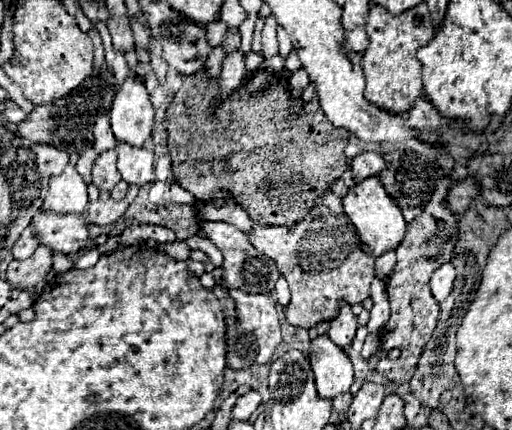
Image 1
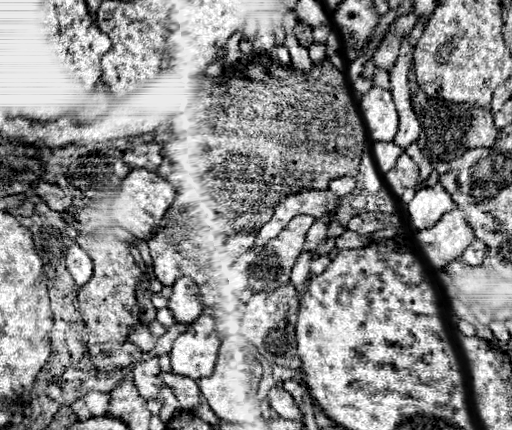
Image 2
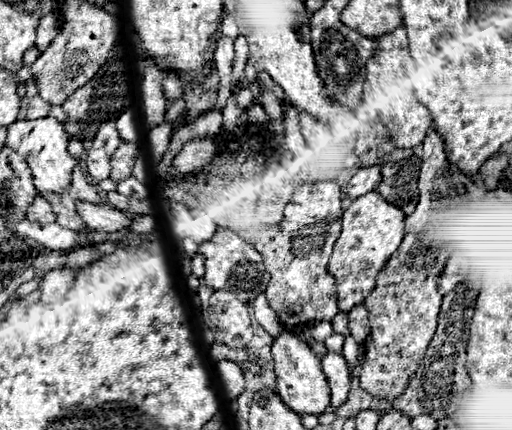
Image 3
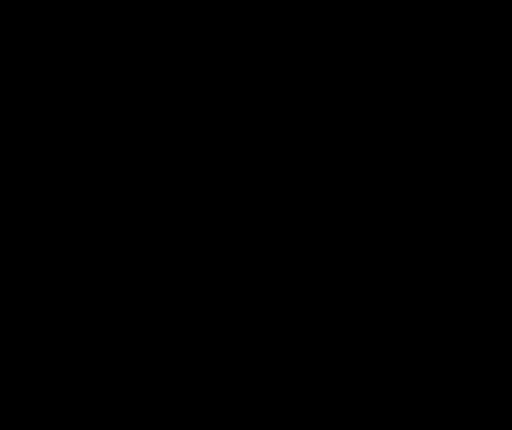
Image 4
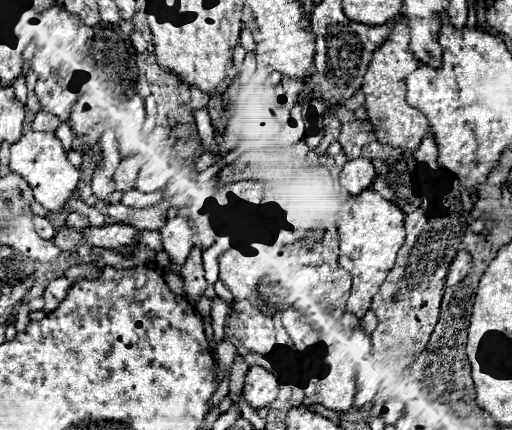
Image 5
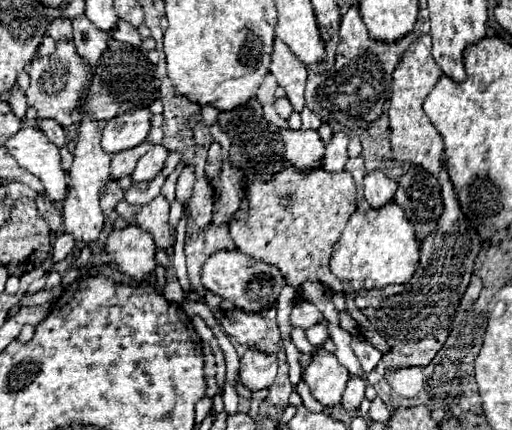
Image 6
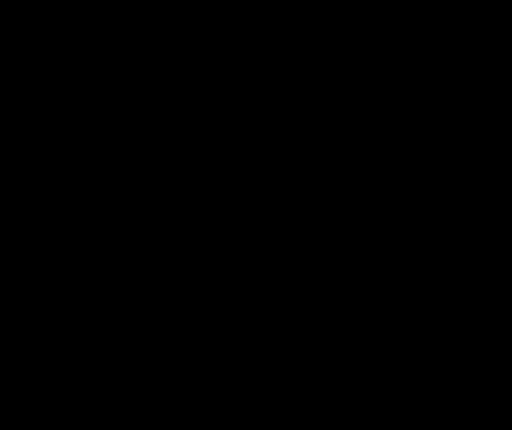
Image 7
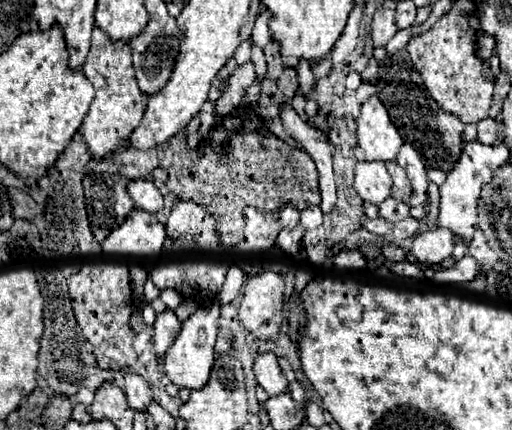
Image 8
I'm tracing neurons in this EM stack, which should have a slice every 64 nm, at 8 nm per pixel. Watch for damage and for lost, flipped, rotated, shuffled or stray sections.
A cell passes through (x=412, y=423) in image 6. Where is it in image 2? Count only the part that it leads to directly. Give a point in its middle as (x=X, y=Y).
(x=125, y=406)

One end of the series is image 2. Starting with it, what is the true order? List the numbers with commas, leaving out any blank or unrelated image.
2, 1, 8, 3, 5, 6

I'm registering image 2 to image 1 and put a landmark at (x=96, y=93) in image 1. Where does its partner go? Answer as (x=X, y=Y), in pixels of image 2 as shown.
(x=412, y=99)

